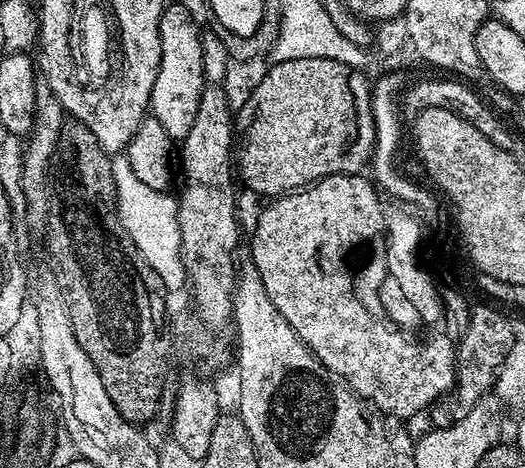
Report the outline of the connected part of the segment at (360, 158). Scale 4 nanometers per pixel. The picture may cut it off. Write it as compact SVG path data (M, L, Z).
M307 57L304 60L283 61L270 65L266 76L256 86L247 103L236 111L236 171L242 179L258 195L266 197L281 197L292 191L301 191L302 188L317 183L319 179L328 175L357 175L367 170L374 153L374 119L371 103L371 80L362 76L363 72L357 67L349 67L340 61L324 60L318 57Z

